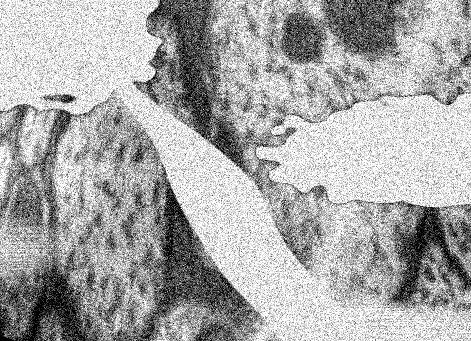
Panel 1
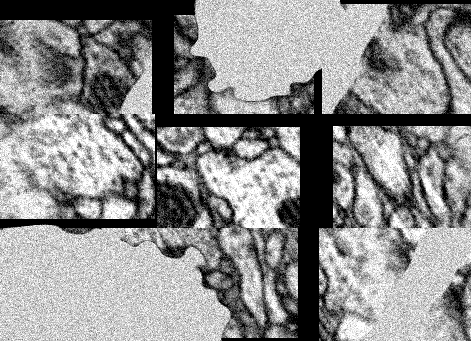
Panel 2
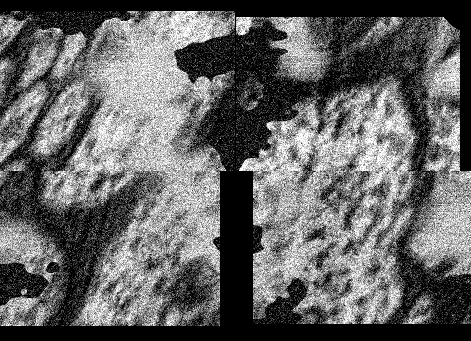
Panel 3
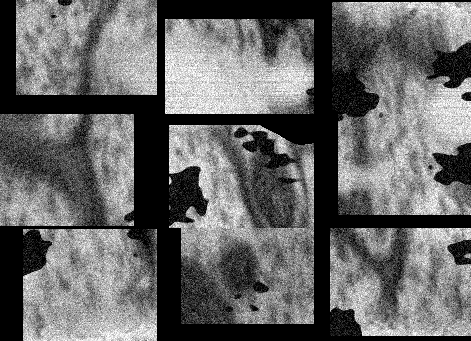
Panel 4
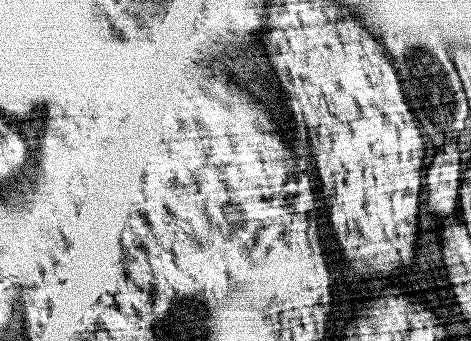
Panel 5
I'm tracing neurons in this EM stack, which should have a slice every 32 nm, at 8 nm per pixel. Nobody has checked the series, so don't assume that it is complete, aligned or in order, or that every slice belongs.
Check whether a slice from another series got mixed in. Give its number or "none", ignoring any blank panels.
2

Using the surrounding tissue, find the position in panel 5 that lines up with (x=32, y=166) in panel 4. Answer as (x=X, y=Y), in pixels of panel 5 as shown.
(x=203, y=69)

